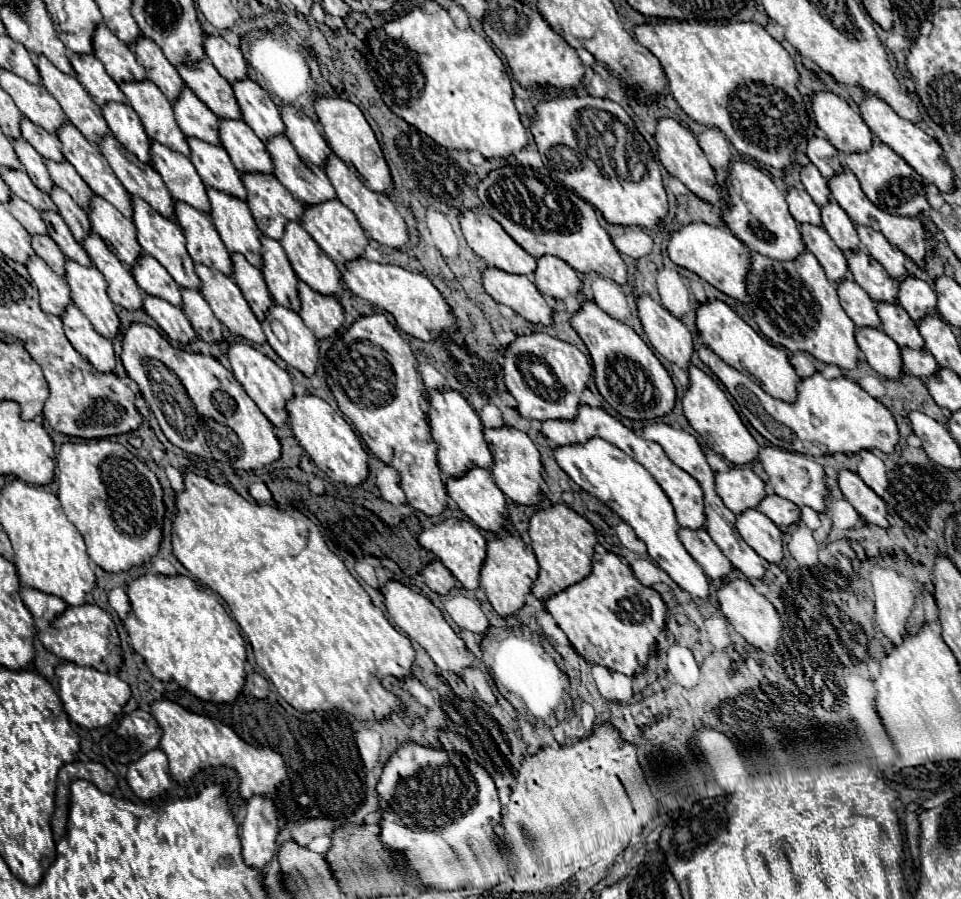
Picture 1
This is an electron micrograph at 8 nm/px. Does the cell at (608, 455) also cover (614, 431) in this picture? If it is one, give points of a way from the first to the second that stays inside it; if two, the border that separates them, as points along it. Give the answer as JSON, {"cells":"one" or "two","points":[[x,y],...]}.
{"cells":"two","points":[[555,448],[585,444],[591,438],[602,438],[623,450],[635,462],[639,462],[657,481]]}

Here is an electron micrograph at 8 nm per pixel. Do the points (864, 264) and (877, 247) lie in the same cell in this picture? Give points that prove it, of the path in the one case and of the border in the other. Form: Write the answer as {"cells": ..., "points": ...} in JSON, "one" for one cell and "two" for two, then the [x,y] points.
{"cells":"two","points":[[861,248],[869,256],[877,260],[885,269],[885,272],[898,283]]}

